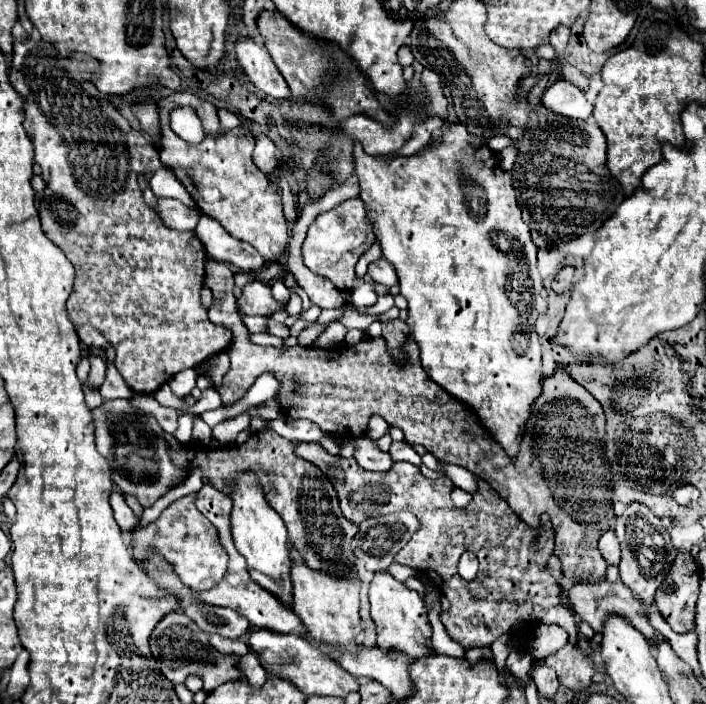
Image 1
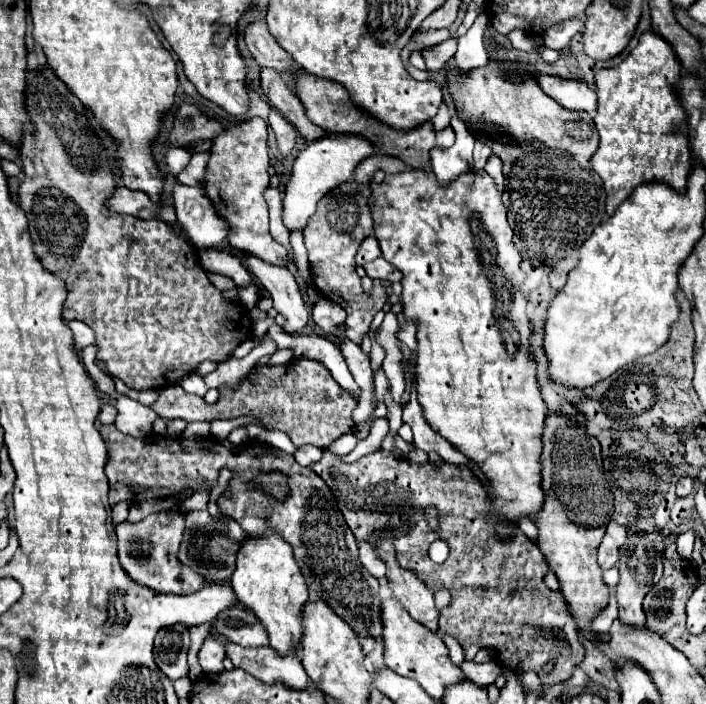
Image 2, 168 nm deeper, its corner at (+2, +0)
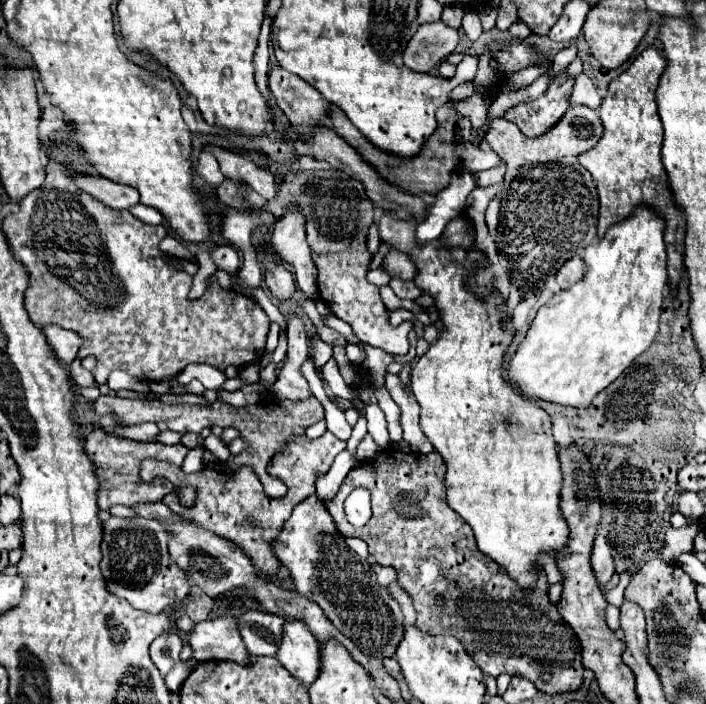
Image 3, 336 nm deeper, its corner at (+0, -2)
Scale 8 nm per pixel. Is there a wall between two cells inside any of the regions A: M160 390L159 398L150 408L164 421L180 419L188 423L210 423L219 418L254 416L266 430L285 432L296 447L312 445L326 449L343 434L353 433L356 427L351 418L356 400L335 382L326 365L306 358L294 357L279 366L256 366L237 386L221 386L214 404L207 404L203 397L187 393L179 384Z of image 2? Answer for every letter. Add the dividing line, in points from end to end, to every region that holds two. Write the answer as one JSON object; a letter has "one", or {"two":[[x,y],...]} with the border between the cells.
{"A":"one"}

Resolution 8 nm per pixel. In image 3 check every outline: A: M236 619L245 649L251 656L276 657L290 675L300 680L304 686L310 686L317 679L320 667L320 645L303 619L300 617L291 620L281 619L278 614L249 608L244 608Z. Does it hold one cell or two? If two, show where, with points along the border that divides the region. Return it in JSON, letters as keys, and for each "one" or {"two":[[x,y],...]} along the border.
{"A":{"two":[[284,619],[281,624],[281,638],[275,653],[276,656]]}}

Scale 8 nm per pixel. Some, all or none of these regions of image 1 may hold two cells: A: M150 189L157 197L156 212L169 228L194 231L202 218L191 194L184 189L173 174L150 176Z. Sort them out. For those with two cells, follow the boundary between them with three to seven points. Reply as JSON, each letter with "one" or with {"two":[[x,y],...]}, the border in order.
{"A":{"two":[[158,199],[175,198],[186,205],[195,207]]}}

